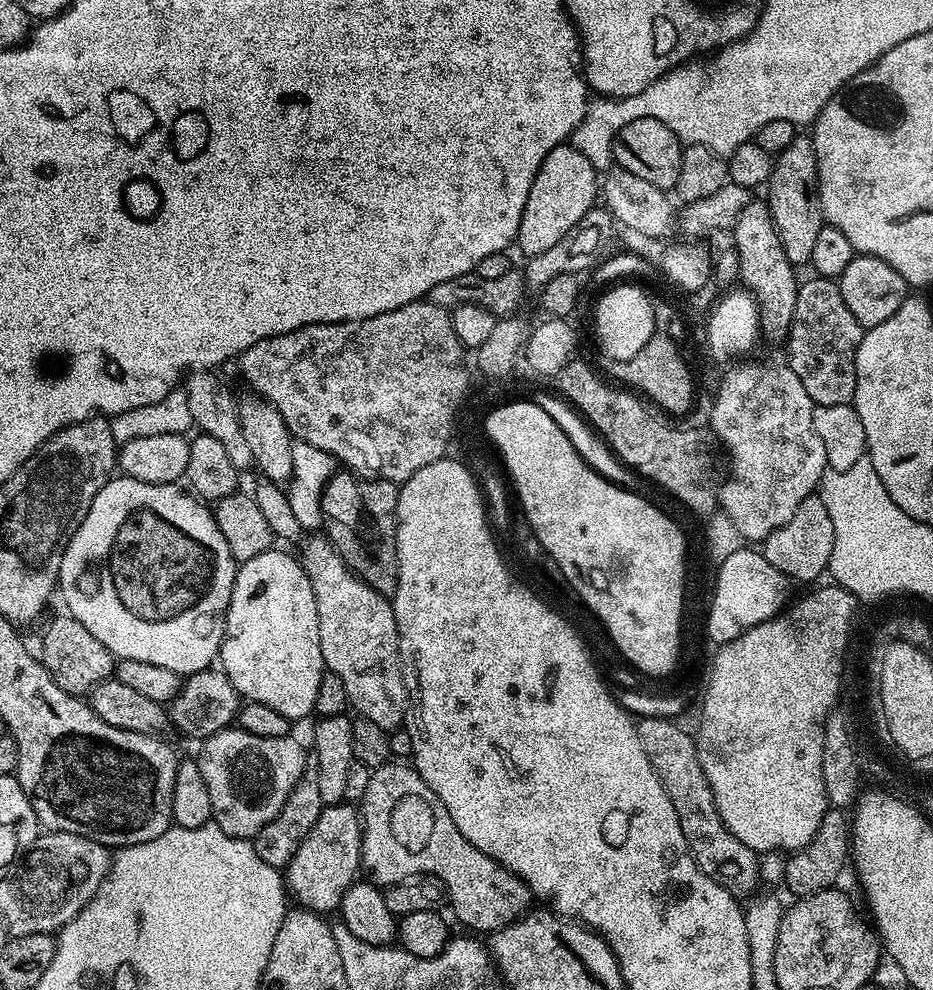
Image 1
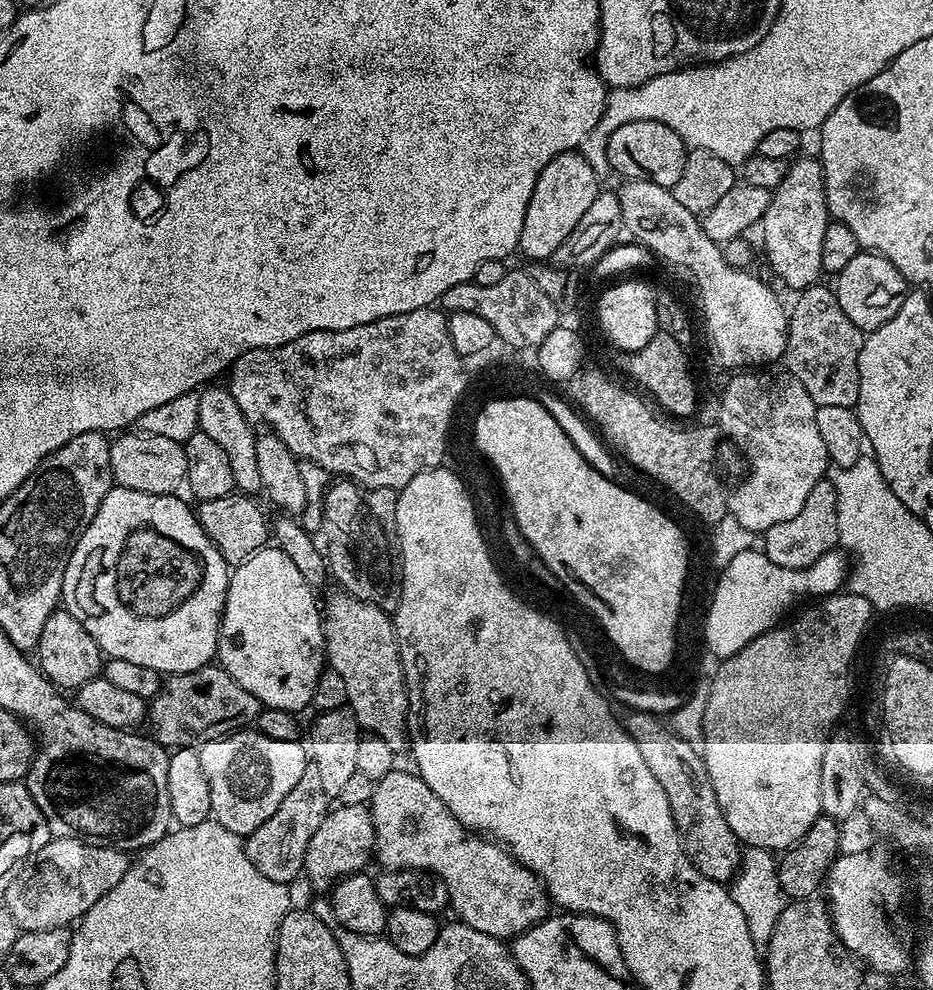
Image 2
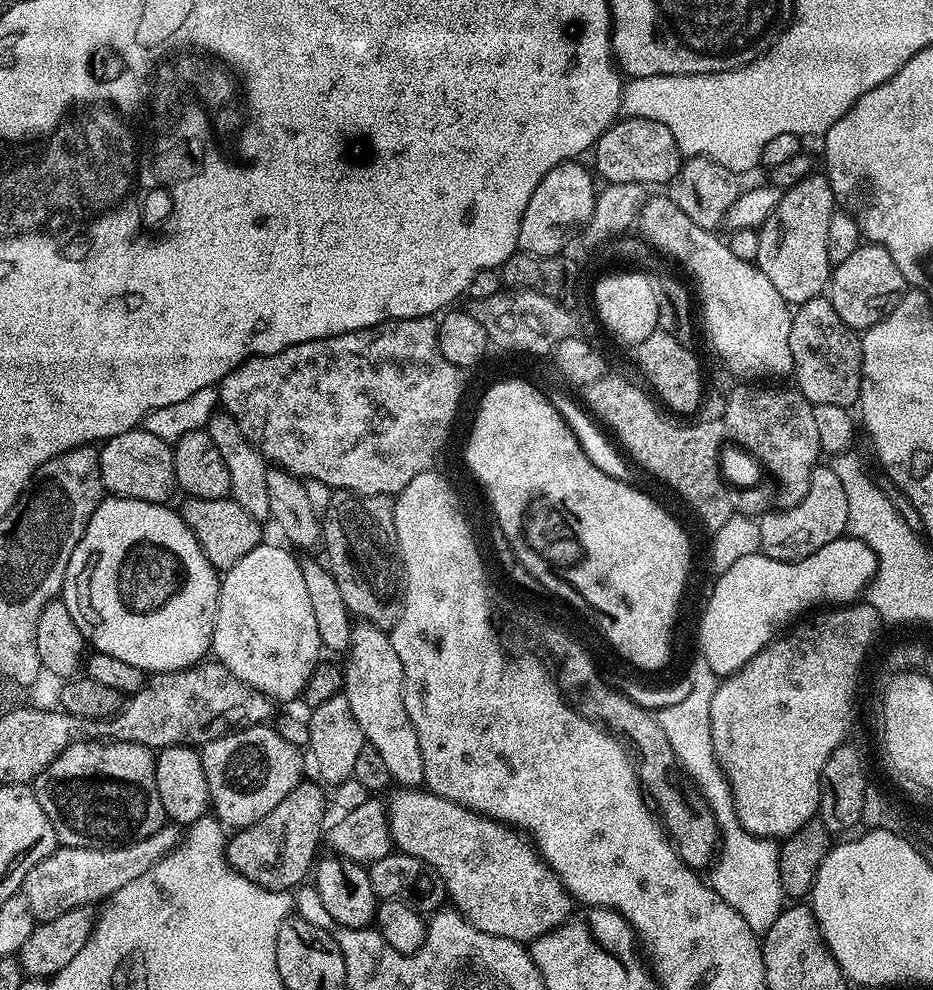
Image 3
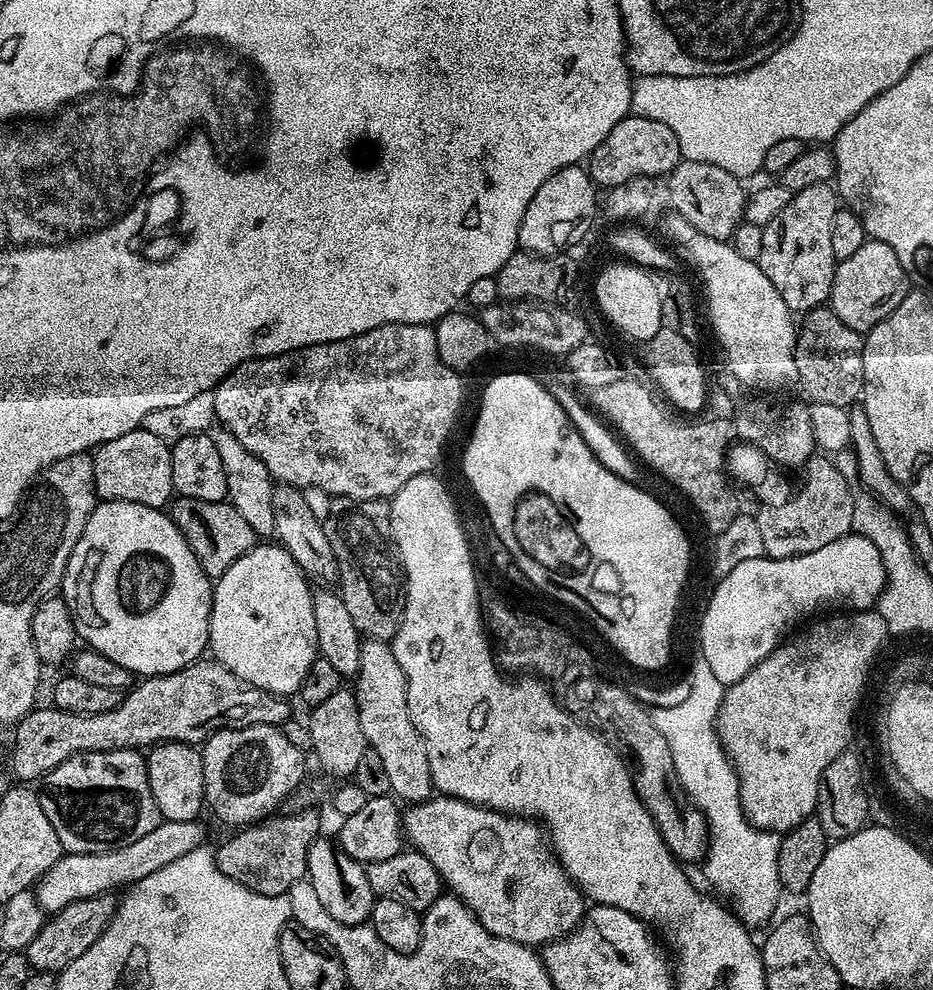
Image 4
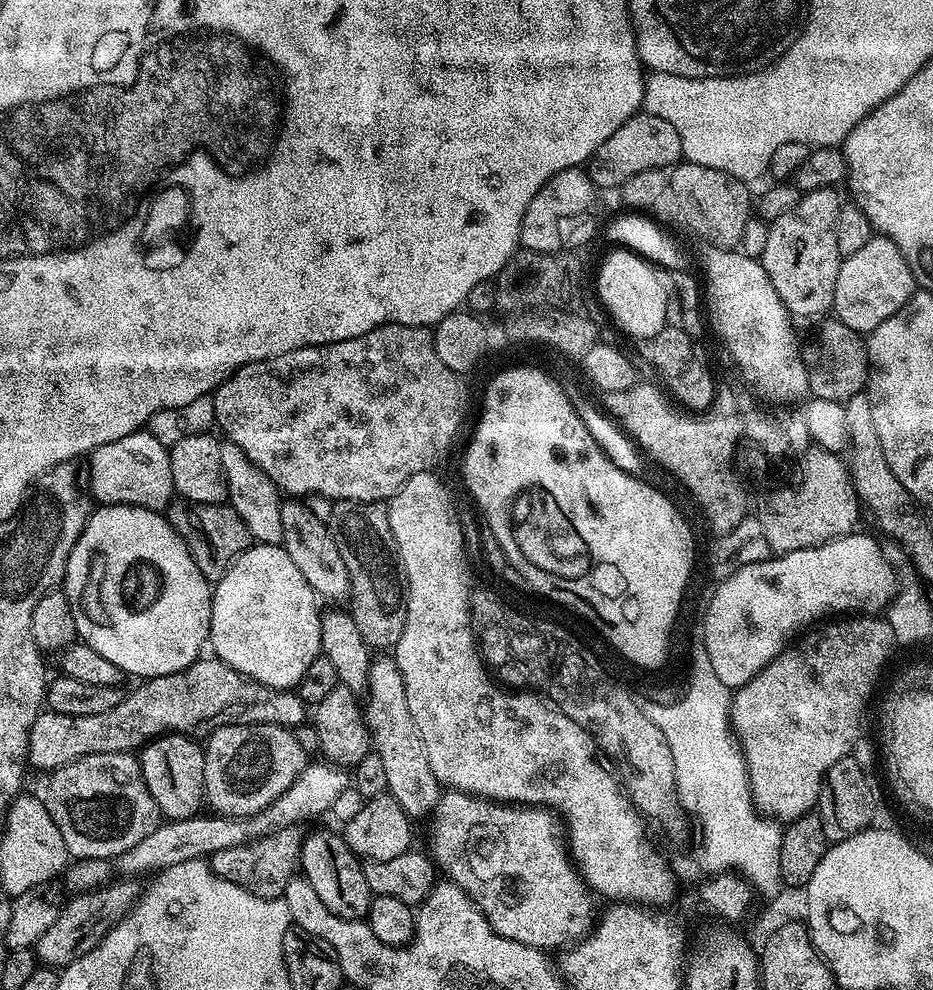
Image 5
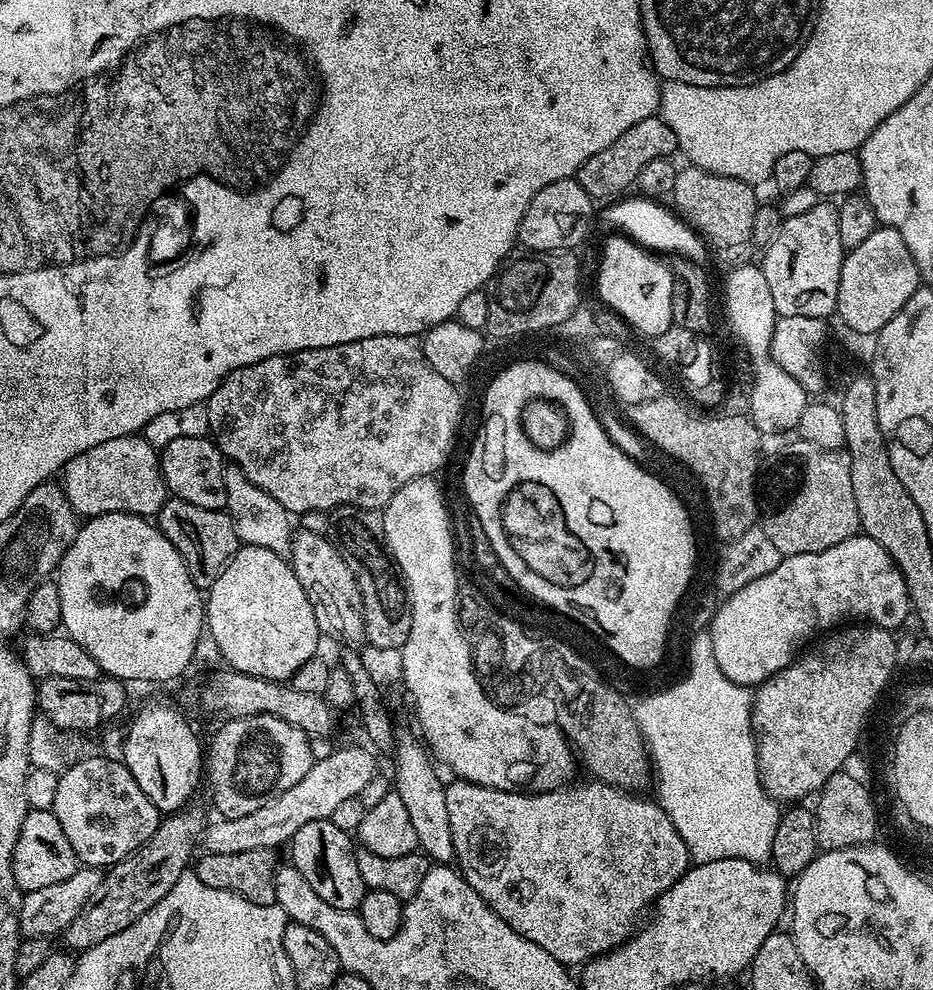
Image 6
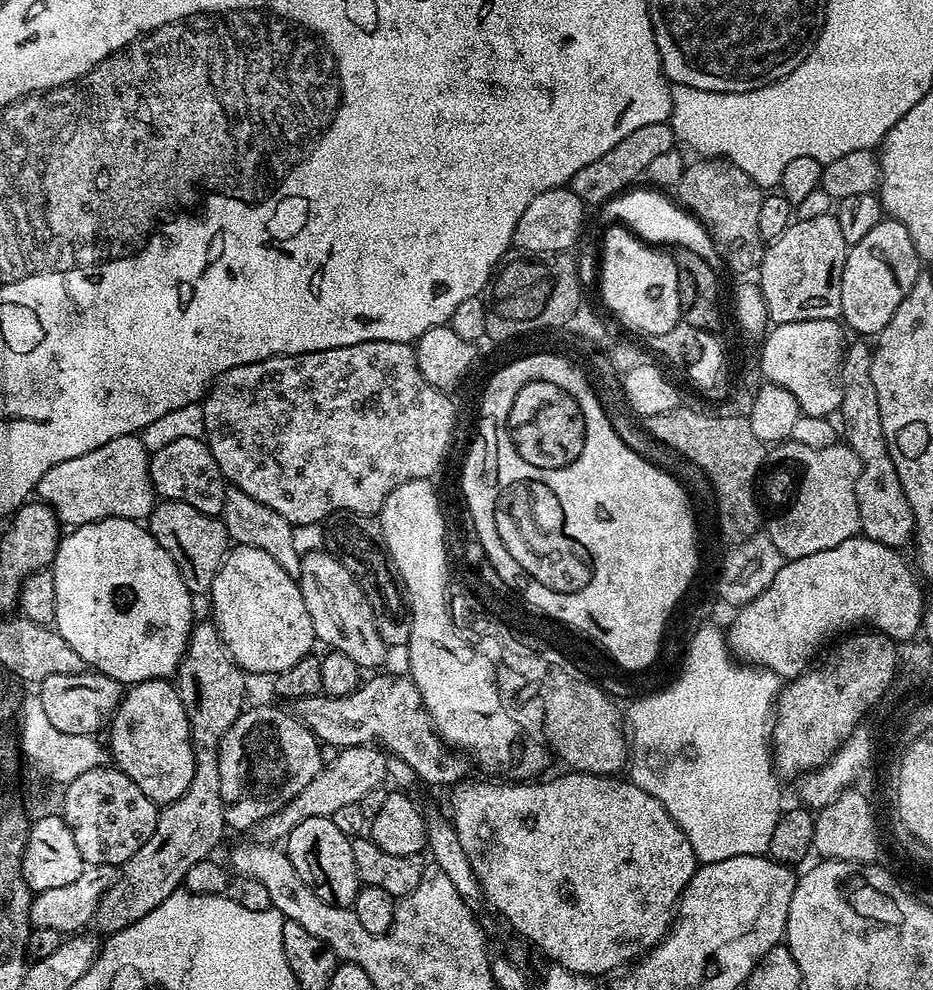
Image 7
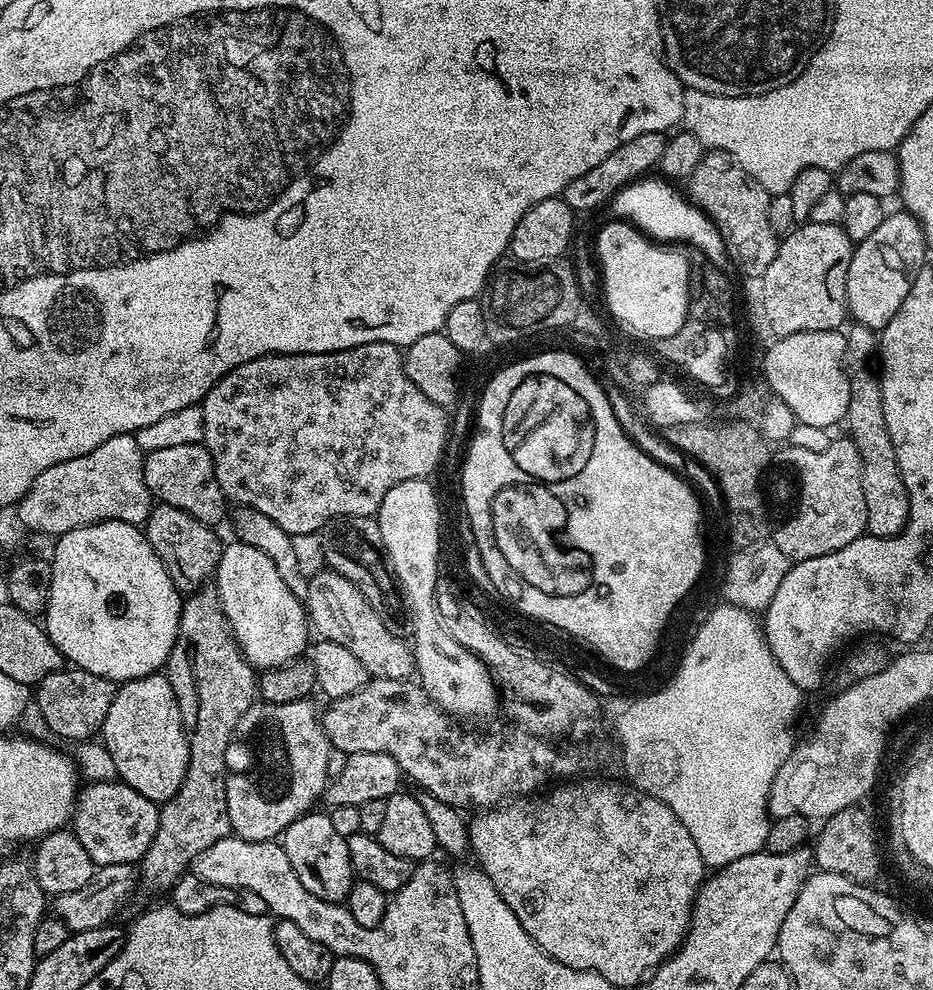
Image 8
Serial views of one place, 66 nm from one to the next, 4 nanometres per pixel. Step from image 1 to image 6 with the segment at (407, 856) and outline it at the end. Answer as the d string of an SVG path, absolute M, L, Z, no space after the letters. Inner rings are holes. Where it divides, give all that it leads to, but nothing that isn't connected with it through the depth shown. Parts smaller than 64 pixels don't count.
M456 778L451 781L453 784L449 783L444 790L446 814L450 814L450 834L454 836L455 863L458 865L460 875L487 902L490 910L494 910L494 914L498 914L498 918L506 922L506 926L513 928L522 938L534 942L534 946L542 946L546 954L554 954L554 958L558 958L558 962L565 966L573 966L572 964L583 966L595 956L602 956L624 943L637 931L641 923L640 915L647 908L649 911L665 890L674 886L674 882L682 878L682 874L690 867L688 847L686 842L682 842L682 834L674 830L674 822L670 822L670 818L655 799L643 800L643 795L633 794L623 788L615 788L612 784L606 784L595 778L589 781L589 784L576 782L571 786L555 788L553 792L523 790L507 792Z

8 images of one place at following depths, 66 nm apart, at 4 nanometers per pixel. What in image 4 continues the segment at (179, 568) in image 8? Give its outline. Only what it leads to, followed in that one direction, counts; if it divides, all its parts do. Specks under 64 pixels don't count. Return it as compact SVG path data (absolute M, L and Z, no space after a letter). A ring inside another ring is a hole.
M180 496L170 504L170 515L180 532L194 550L205 574L209 578L218 578L238 562L252 548L257 547L258 537L250 528L246 518L234 510L227 500L218 502L202 502L198 498Z

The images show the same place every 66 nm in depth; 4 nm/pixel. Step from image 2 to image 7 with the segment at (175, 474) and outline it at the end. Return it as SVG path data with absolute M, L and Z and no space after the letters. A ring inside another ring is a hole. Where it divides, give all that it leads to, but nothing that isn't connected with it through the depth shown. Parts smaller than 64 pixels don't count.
M139 435L114 438L114 442L98 446L98 450L50 466L38 482L35 495L56 511L56 517L64 526L89 524L111 516L144 522L158 503L150 478L149 459L150 453Z

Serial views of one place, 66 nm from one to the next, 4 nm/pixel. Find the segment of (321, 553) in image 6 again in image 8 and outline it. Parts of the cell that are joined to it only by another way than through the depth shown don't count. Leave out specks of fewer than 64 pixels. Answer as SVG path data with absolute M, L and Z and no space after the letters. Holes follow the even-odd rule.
M323 570L308 577L306 611L311 631L319 639L346 646L346 650L350 650L350 654L355 654L358 662L366 666L369 677L407 680L413 675L412 650L405 637L391 632L382 618L378 618L374 606L362 598L362 590L358 590L358 586L354 586L348 578L342 578L342 574Z

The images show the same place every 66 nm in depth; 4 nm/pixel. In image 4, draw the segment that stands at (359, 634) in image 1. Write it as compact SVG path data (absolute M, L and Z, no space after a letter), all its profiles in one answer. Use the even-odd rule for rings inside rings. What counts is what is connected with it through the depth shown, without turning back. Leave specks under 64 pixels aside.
M371 638L361 643L360 669L354 683L358 722L362 722L367 747L382 758L383 769L390 778L391 795L408 804L431 800L434 789L426 746L410 718L410 710L406 706L406 674L402 674L402 666L398 666L398 658L394 658L391 643Z

